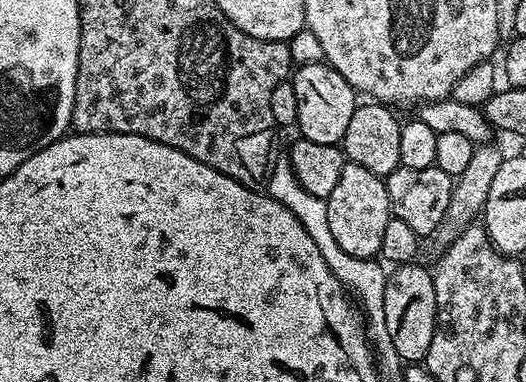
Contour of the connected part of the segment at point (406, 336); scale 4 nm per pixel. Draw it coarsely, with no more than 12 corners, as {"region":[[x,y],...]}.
{"region":[[417,261],[389,271],[384,324],[406,364],[425,363],[436,284]]}

